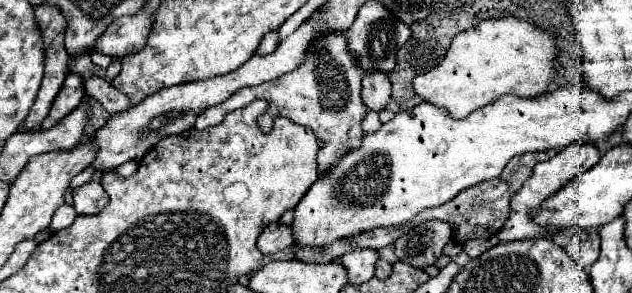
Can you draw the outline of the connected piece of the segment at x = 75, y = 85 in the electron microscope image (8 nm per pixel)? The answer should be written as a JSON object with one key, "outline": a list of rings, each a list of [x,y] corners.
{"outline":[[[68,72],[66,80],[64,80],[64,86],[60,88],[52,108],[50,108],[50,114],[44,118],[44,122],[40,124],[42,130],[48,130],[52,128],[54,124],[58,124],[64,116],[68,116],[74,108],[78,108],[78,104],[82,102],[84,98],[84,88],[82,88],[82,78],[74,72]]]}

